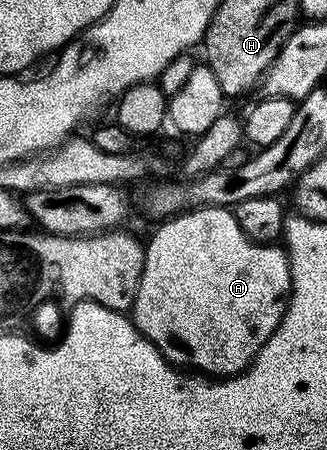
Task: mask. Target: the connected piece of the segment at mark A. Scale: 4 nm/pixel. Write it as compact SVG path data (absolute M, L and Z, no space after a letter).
M203 206L197 210L185 210L159 223L156 235L147 239L144 252L144 271L142 280L138 284L138 296L134 300L130 317L135 326L162 352L162 356L177 368L191 368L204 376L215 376L219 379L231 378L233 374L240 374L258 356L262 344L270 340L274 328L282 320L288 307L288 296L292 292L292 267L288 265L287 253L279 245L252 242L244 235L242 228L238 228L238 220L231 209L223 206Z

